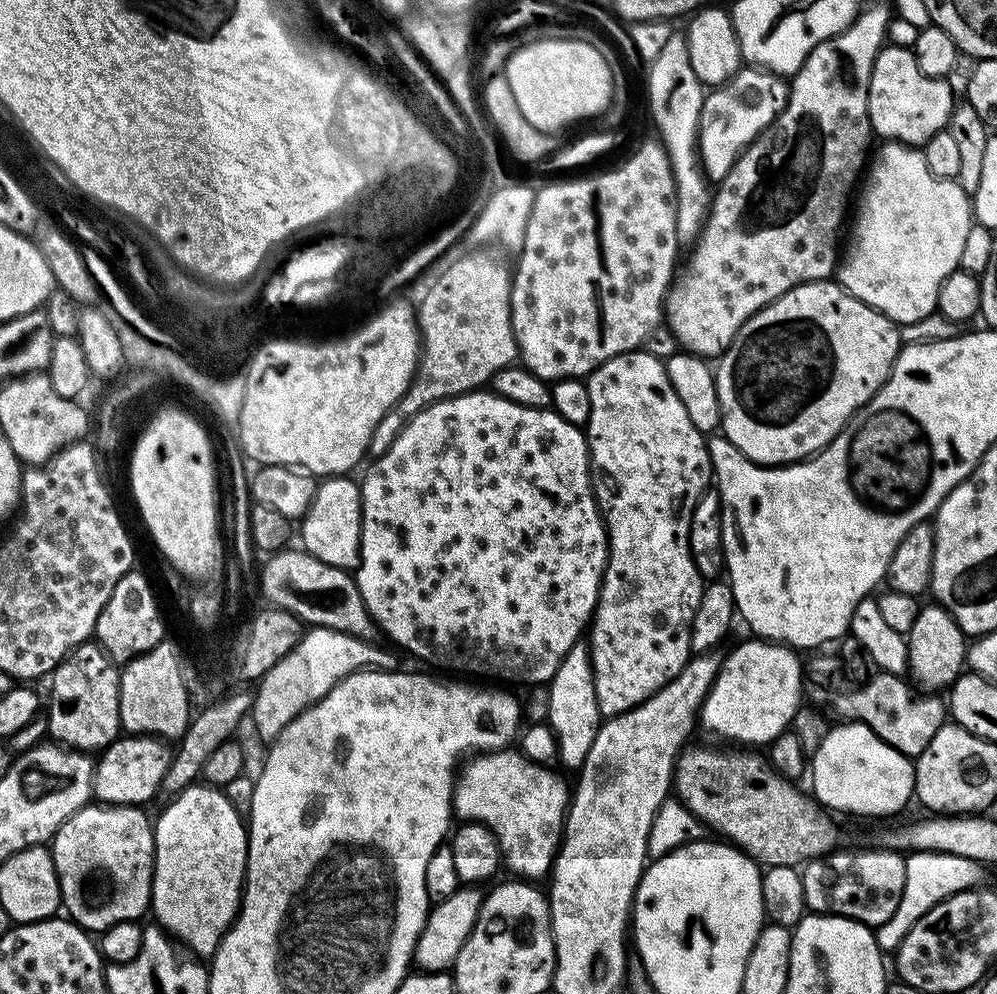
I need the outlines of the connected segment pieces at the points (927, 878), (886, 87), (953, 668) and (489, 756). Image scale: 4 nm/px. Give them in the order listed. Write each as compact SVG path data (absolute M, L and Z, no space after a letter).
M913 852L906 859L906 884L903 886L902 900L894 917L888 923L878 928L876 940L881 951L894 952L900 945L900 940L914 924L946 897L958 892L964 892L968 888L975 887L981 880L981 865L970 859L962 859L960 855L946 855L942 852Z
M885 46L876 55L868 87L868 117L872 131L888 142L922 146L934 134L945 131L952 118L954 99L947 79L922 74L911 47Z
M932 602L921 607L914 626L906 637L908 641L908 666L913 681L917 680L924 690L951 689L953 682L966 668L966 637L964 631L954 622L952 615Z
M519 750L476 754L469 760L452 785L453 813L461 821L485 824L495 834L503 863L512 874L520 878L545 875L545 865L536 864L536 824L559 825L565 819L570 784L551 772L551 767L535 764Z

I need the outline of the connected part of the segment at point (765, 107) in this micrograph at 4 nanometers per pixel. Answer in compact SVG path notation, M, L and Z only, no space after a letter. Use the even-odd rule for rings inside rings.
M744 66L732 79L705 95L698 129L698 157L709 181L724 180L740 153L776 121L788 101L789 87L789 81L775 72L759 66Z

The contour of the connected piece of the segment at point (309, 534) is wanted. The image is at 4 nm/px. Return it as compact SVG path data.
M342 475L325 479L317 487L312 505L298 524L298 536L304 539L303 550L336 570L355 570L360 565L360 486L355 479L348 479L352 478Z

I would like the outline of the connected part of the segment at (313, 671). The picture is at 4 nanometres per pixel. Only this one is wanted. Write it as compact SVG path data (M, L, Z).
M312 628L305 631L300 641L290 650L290 654L286 654L258 680L260 689L255 689L254 692L250 724L252 720L257 734L265 742L274 741L280 737L286 726L290 726L290 722L294 722L294 718L298 718L298 714L302 714L311 704L316 704L323 696L330 694L330 690L334 690L336 683L346 679L351 672L371 670L395 674L400 668L400 660L395 656L397 653L387 652L384 648L375 648L376 646L375 643L360 640L357 636L347 636L345 632L335 632L329 628Z

